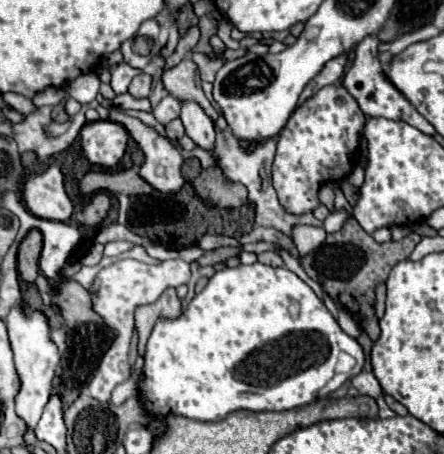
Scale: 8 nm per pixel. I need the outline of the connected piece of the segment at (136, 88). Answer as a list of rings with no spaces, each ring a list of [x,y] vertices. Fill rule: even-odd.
[[[142,73],[142,75],[136,75],[136,77],[132,79],[132,83],[130,83],[130,87],[128,87],[128,93],[130,93],[132,97],[136,97],[136,99],[144,99],[144,97],[148,97],[150,87],[152,87],[152,77],[146,75],[146,73]]]

